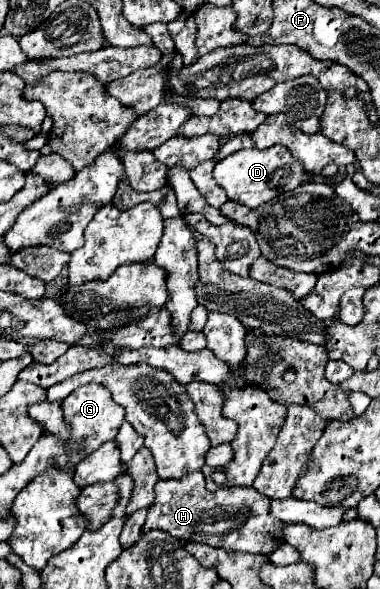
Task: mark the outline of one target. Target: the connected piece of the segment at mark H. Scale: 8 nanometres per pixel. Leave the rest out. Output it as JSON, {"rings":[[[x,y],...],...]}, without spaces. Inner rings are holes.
{"rings":[[[200,471],[188,473],[184,479],[160,479],[154,487],[156,499],[148,509],[144,533],[160,529],[176,539],[196,541],[228,551],[244,551],[254,555],[270,555],[284,543],[282,523],[268,511],[268,497],[260,495],[254,487],[230,487],[208,491]]]}

